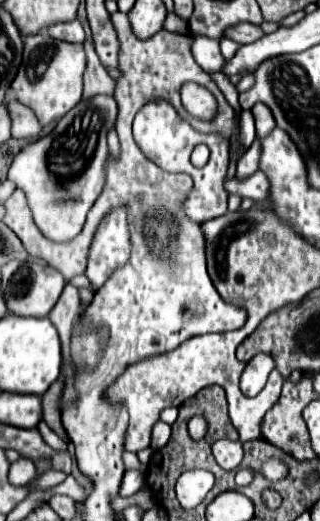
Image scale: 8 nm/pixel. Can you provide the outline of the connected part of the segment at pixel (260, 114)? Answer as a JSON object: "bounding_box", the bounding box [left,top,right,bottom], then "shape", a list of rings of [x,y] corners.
{"bounding_box":[251,103,275,139],"shape":[[[257,103],[251,111],[253,111],[253,115],[255,115],[257,137],[259,137],[259,139],[263,139],[263,135],[269,135],[269,133],[273,131],[273,127],[275,127],[275,119],[273,119],[273,115],[271,115],[269,107],[267,107],[267,105],[263,105],[263,103]]]}

